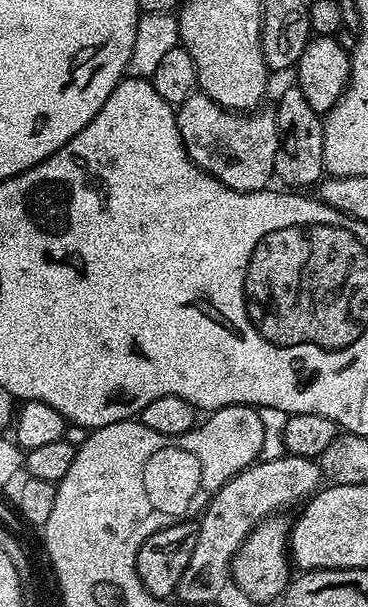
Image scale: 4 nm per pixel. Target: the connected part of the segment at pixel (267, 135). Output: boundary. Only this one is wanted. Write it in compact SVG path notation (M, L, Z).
M195 94L190 96L183 104L177 105L176 115L178 117L178 129L180 130L180 138L186 147L186 157L196 166L200 166L200 170L204 170L209 176L215 176L224 186L228 186L237 192L260 192L267 187L269 180L275 179L274 163L276 162L276 150L278 149L278 118L273 111L262 112L263 110L247 111L243 114L241 111L231 111L229 108L222 108L216 102L212 102L212 98Z

